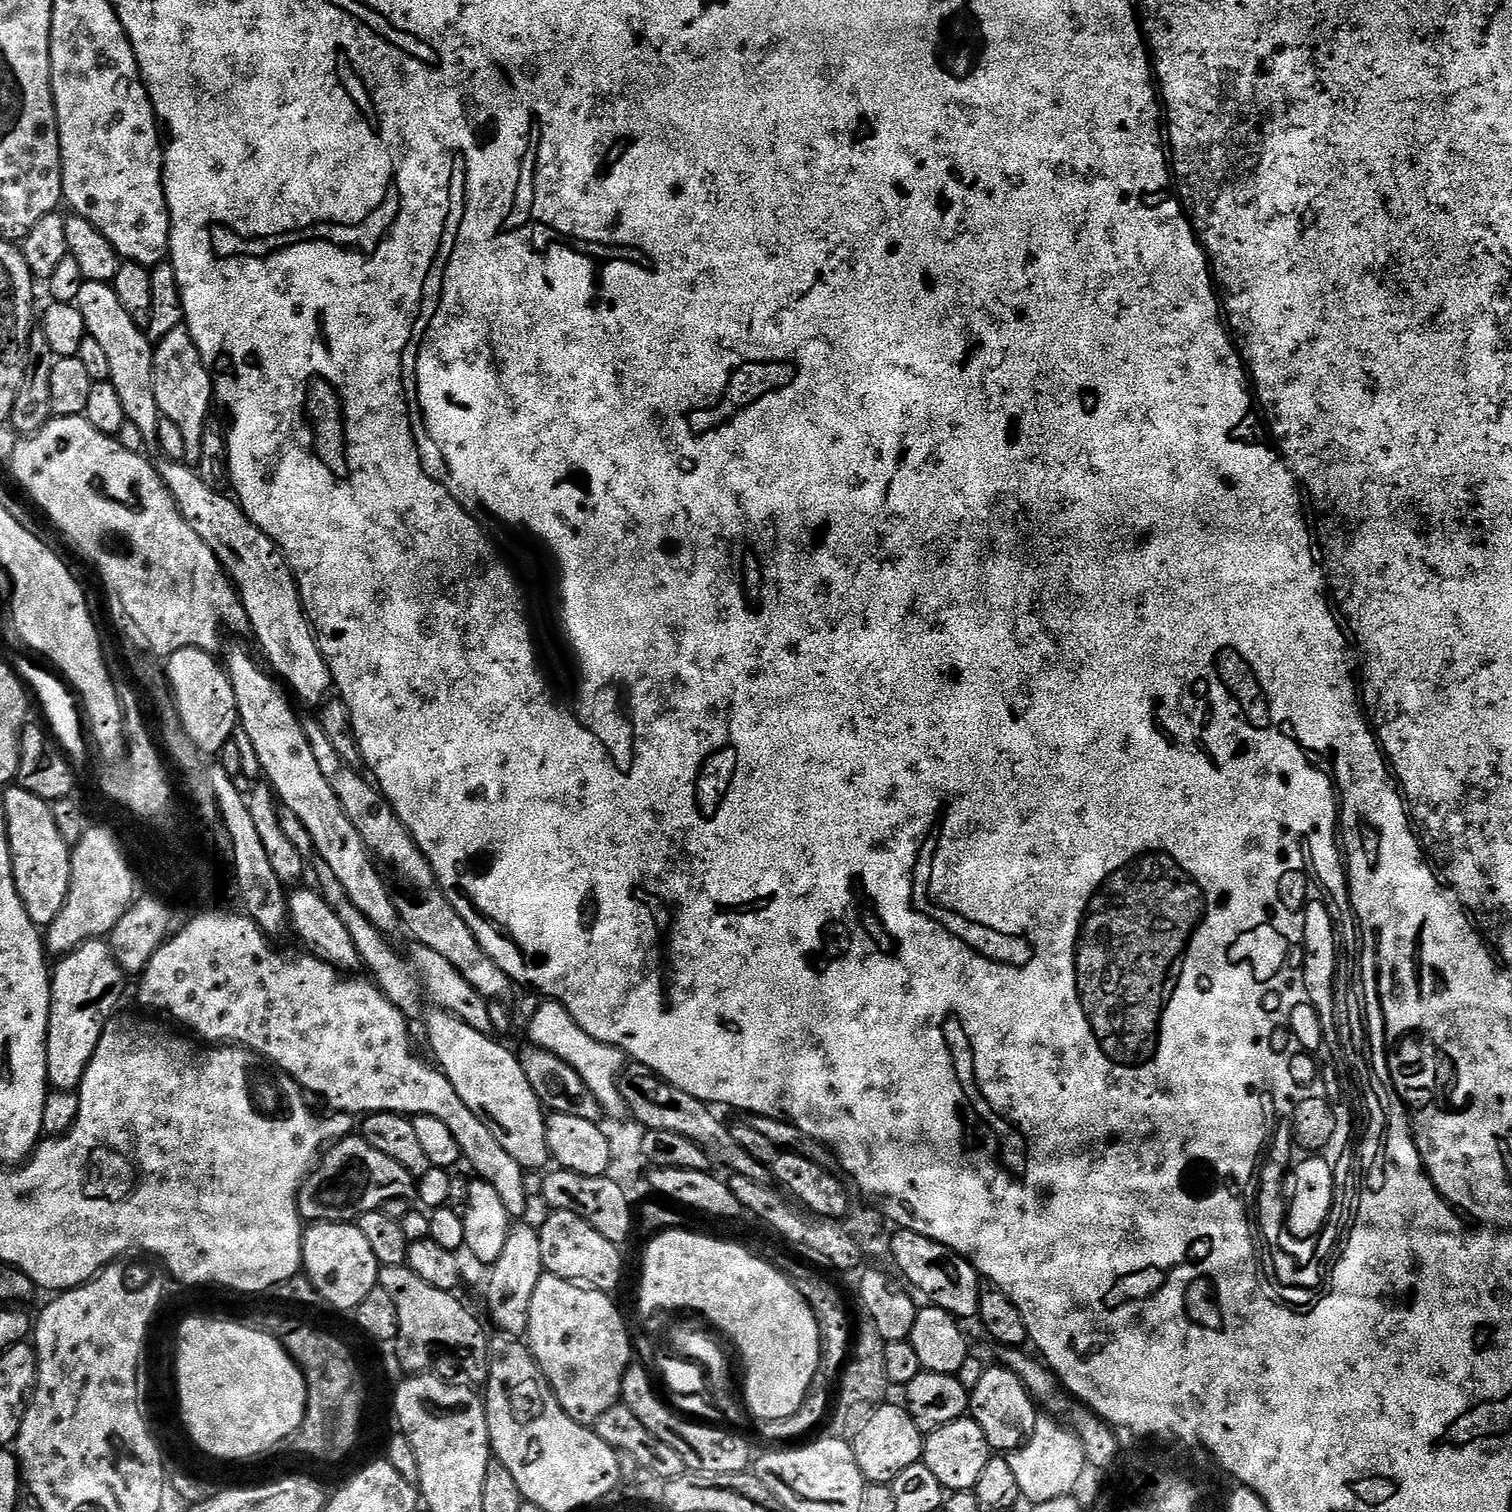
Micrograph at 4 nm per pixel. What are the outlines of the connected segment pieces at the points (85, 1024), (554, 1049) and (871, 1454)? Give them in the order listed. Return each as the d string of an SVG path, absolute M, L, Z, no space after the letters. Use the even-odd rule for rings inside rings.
M107 939L88 940L82 946L78 946L67 956L59 957L57 966L51 973L52 1001L50 1002L50 1014L48 1015L48 1053L46 1054L46 1070L48 1071L48 1083L57 1092L76 1092L80 1087L82 1078L88 1069L90 1058L94 1058L94 1050L100 1041L100 1035L108 1021L113 1019L117 1011L116 1003L124 992L124 980L126 973L118 966L118 962L112 953L111 943Z
M544 1002L544 1005L532 1016L528 1024L528 1036L535 1047L544 1052L554 1054L562 1062L566 1062L582 1078L585 1086L592 1091L599 1102L605 1117L623 1117L626 1109L620 1093L620 1073L626 1064L626 1057L619 1048L611 1048L608 1044L598 1042L586 1034L570 1018L570 1014L562 1005L555 1002Z
M881 1404L874 1414L870 1414L866 1426L862 1426L862 1430L858 1430L856 1437L850 1441L858 1470L862 1470L869 1484L891 1485L892 1480L898 1478L902 1470L906 1470L906 1466L921 1463L924 1455L925 1433L920 1431L914 1418L910 1418L907 1407L897 1404Z

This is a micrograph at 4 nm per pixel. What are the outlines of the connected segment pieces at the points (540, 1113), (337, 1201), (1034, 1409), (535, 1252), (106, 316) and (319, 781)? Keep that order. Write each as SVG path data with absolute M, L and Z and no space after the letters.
M432 1010L432 1013L424 1020L424 1028L428 1031L428 1044L436 1055L435 1063L438 1065L444 1077L451 1082L458 1098L474 1110L474 1118L494 1134L502 1150L514 1158L521 1168L525 1170L540 1170L544 1163L549 1163L548 1147L546 1146L546 1109L534 1094L530 1082L520 1065L519 1055L499 1044L499 1039L493 1038L489 1033L474 1030L468 1024L463 1024L456 1016L443 1010Z
M353 1134L342 1140L329 1143L322 1155L317 1159L311 1172L300 1183L300 1192L296 1195L296 1209L300 1211L301 1221L313 1224L346 1224L359 1220L364 1212L379 1212L390 1198L408 1200L416 1196L417 1181L394 1158L374 1150L359 1136Z
M985 1367L982 1378L978 1378L978 1386L970 1389L970 1416L978 1426L982 1426L989 1449L1009 1454L1022 1448L1029 1439L1038 1417L1038 1405L1010 1369L995 1367Z
M516 1222L508 1229L506 1246L502 1254L490 1266L488 1276L488 1316L500 1327L499 1331L509 1338L520 1338L528 1331L530 1322L530 1298L540 1279L546 1275L542 1262L540 1233L535 1227Z
M85 280L82 290L78 290L75 305L84 319L85 333L92 336L106 354L110 366L109 381L114 390L118 390L118 399L122 402L122 410L126 410L128 423L138 426L145 445L155 445L158 422L162 417L158 410L158 402L154 398L153 341L148 339L145 329L134 323L126 314L126 310L122 310L122 302L118 302L118 294L111 284Z
M236 644L226 648L223 649L222 667L232 681L238 728L246 738L250 738L250 746L254 746L263 779L270 785L275 799L298 814L298 822L302 822L302 826L306 826L306 834L310 834L315 855L326 862L326 866L330 866L330 874L342 882L342 890L346 890L348 901L379 932L391 934L395 928L401 927L392 896L368 856L358 830L354 830L350 818L346 818L342 802L338 802L334 790L330 790L330 782L326 782L322 770L318 770L318 762L314 758L314 750L310 750L301 717L292 713L288 705L289 697L280 693L277 681L252 661L246 649Z

